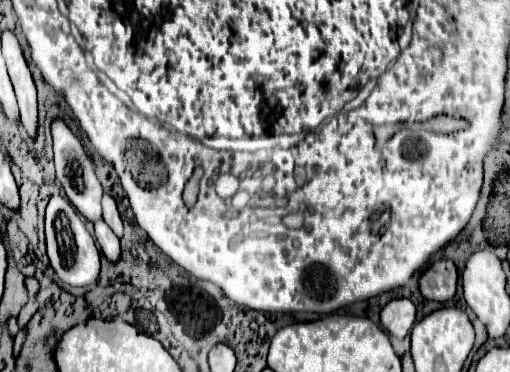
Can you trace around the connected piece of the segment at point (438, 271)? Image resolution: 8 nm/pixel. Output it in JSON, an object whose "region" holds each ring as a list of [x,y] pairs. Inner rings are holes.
{"region":[[[438,260],[420,276],[420,292],[434,302],[448,302],[456,294],[458,272],[454,262]]]}

